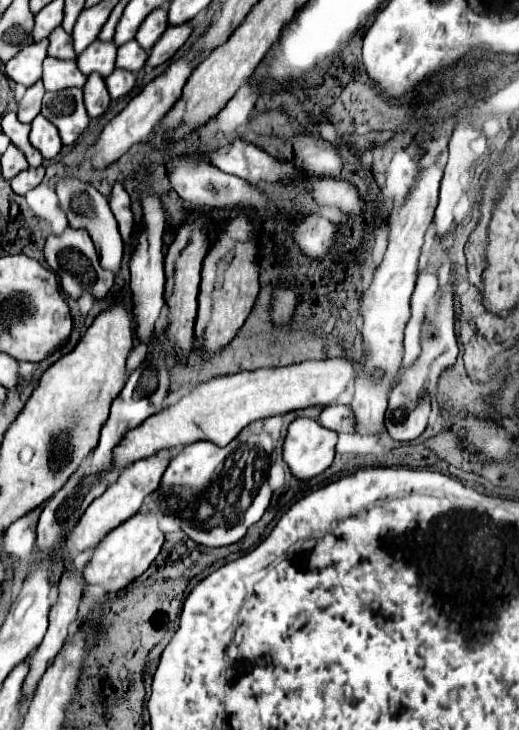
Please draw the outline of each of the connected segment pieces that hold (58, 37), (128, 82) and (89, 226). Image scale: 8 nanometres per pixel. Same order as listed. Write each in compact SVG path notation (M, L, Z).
M60 26L48 36L50 40L50 46L48 46L48 56L54 56L54 58L62 58L62 60L70 60L70 58L76 58L74 50L72 50L72 36L66 34Z
M116 68L114 74L110 74L110 78L106 78L106 86L108 86L108 92L110 96L116 100L124 94L128 94L132 88L134 88L134 82L136 82L136 76L128 70L120 70Z
M62 176L56 184L56 194L58 194L58 200L60 200L60 206L62 210L66 212L68 216L68 222L72 228L86 228L94 246L96 246L96 252L100 256L100 264L102 268L108 268L112 270L114 274L120 270L120 262L122 262L122 254L124 254L124 242L122 242L122 236L118 232L118 224L116 224L116 218L108 206L108 200L88 182L82 182L74 176Z

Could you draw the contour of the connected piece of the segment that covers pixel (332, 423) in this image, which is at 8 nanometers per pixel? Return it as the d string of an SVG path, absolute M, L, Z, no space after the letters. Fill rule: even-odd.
M326 406L320 416L318 416L318 422L328 428L328 430L334 430L334 432L348 432L352 434L354 432L354 420L352 420L352 412L348 406Z

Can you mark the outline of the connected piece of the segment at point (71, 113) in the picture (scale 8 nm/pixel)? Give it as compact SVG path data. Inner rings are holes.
M66 88L58 92L46 92L42 114L46 120L50 120L62 138L62 144L72 144L88 126L90 118L82 102L82 90L80 88Z

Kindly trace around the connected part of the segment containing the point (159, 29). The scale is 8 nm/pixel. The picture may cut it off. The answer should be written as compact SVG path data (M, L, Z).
M156 8L156 10L152 10L152 12L146 16L146 20L142 22L142 26L138 28L136 40L138 40L138 44L140 44L146 52L150 52L150 48L158 42L158 38L166 32L166 28L168 28L166 10Z

